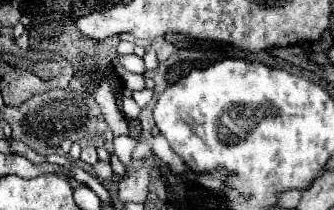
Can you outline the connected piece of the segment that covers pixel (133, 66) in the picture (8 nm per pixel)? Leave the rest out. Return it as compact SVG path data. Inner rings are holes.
M128 54L128 56L120 56L120 62L126 70L130 72L136 72L136 74L144 74L144 62L140 56L136 54Z

